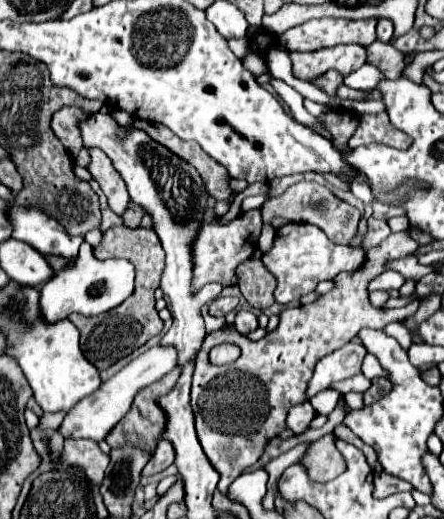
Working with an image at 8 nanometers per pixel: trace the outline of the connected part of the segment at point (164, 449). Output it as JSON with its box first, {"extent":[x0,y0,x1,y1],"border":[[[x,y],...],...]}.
{"extent":[143,440,175,476],"border":[[[159,440],[155,456],[149,460],[149,464],[143,468],[143,476],[149,474],[157,474],[163,472],[165,468],[169,468],[175,462],[175,448],[171,448],[169,440]]]}

